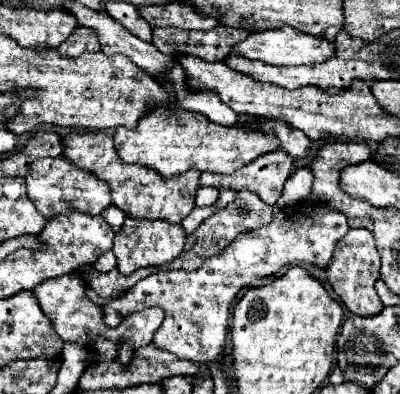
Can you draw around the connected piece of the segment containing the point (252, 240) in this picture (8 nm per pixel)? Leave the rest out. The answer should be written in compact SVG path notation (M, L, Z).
M293 205L277 213L273 223L263 229L241 233L217 257L211 257L197 271L159 271L149 275L117 301L103 305L103 319L109 327L121 325L123 317L147 307L161 307L165 319L153 337L155 347L169 349L173 355L197 363L211 363L219 357L227 337L227 315L233 299L257 279L277 277L285 265L309 263L327 267L337 241L349 231L347 219L333 209Z

